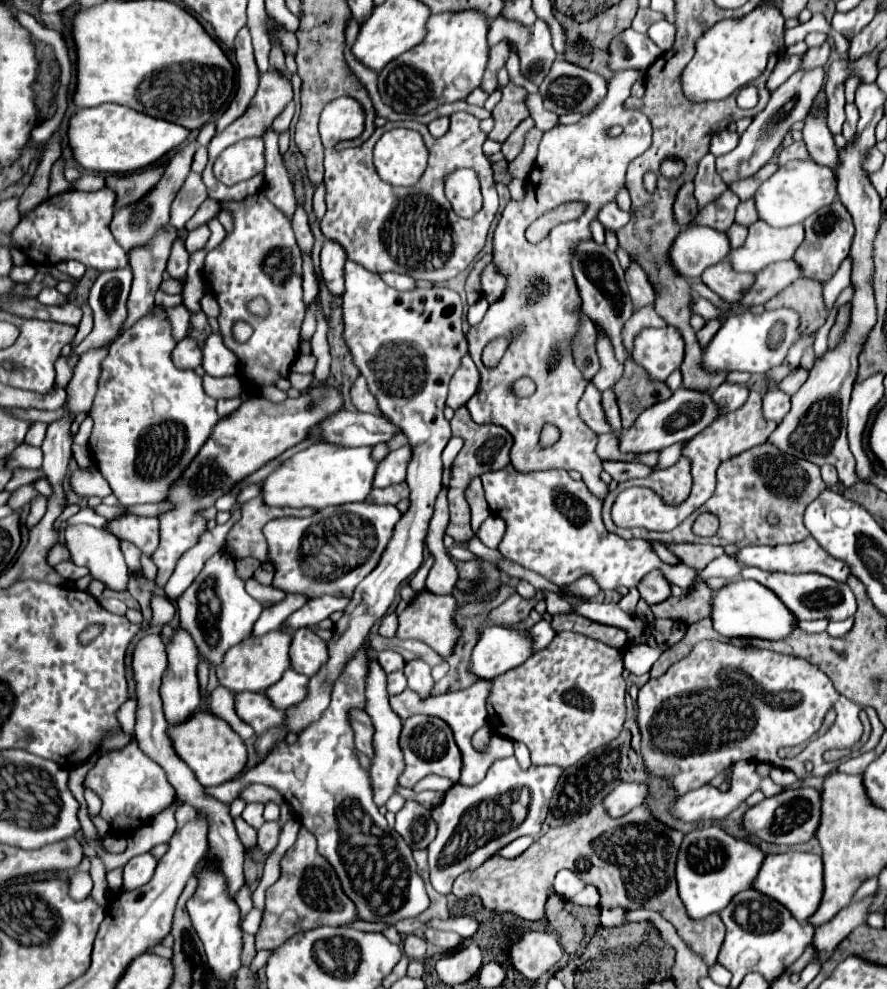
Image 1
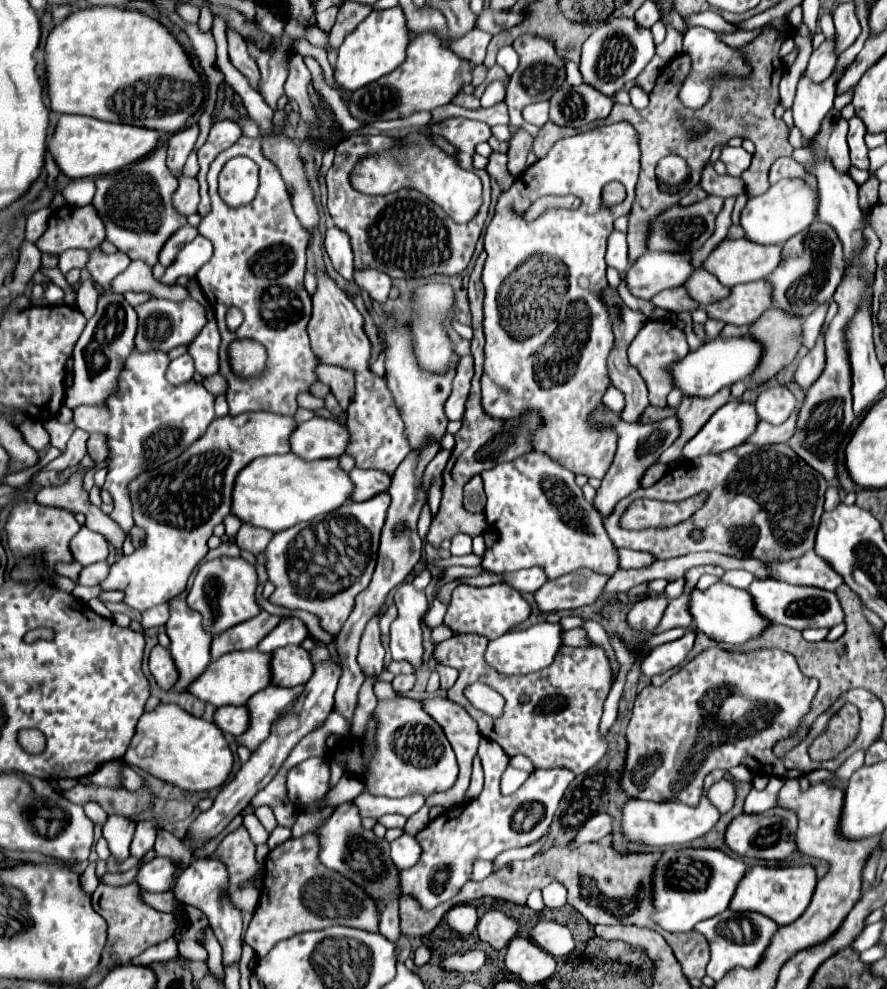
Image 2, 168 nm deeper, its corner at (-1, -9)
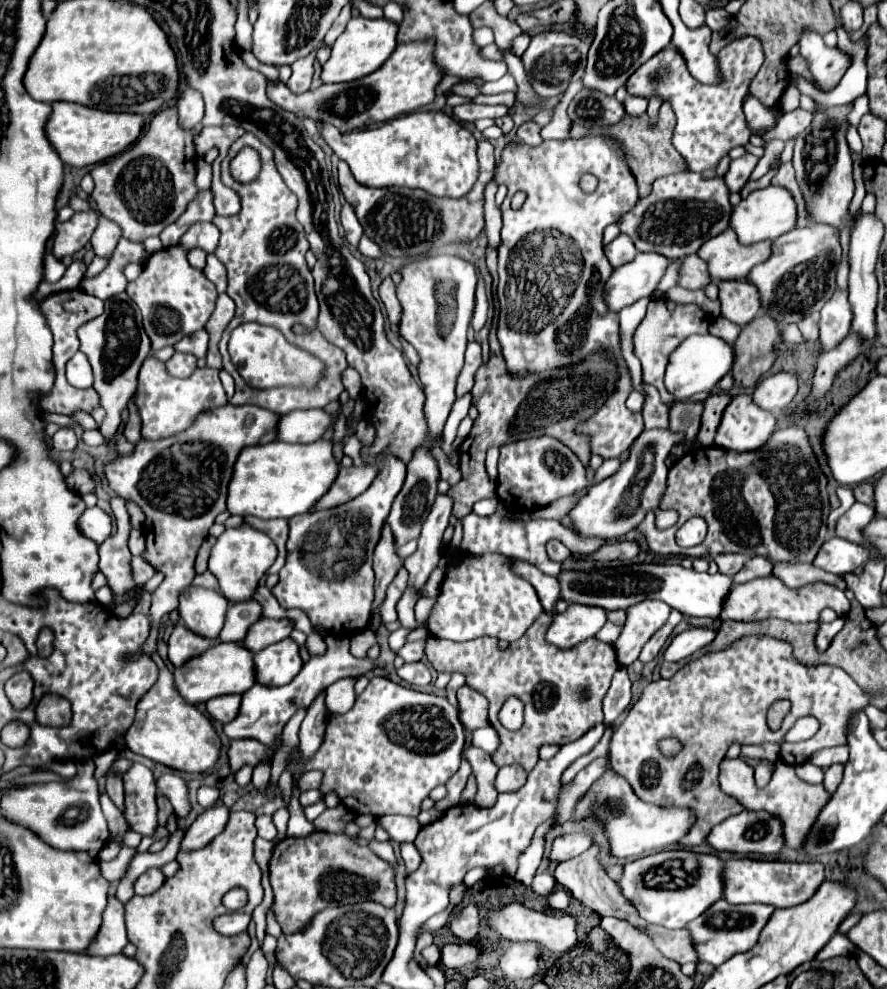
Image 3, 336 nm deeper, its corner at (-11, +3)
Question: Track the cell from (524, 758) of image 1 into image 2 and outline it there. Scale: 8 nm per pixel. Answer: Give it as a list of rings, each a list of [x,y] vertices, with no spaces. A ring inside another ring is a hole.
[[[507,768],[503,778],[501,778],[501,792],[503,794],[513,794],[521,788],[521,784],[529,778],[529,774],[525,770],[517,770],[517,768]]]

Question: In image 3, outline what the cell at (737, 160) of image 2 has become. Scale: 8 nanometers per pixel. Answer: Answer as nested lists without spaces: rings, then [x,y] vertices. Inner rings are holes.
[[[747,154],[739,160],[731,160],[731,166],[725,174],[727,188],[731,192],[739,192],[747,184],[747,180],[749,180],[755,166],[757,166],[757,156],[753,156],[753,154]]]

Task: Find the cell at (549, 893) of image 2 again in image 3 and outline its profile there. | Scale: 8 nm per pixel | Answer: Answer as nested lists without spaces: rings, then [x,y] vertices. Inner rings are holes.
[[[541,872],[541,874],[535,874],[533,876],[533,882],[531,882],[531,890],[539,896],[549,896],[553,890],[555,890],[555,878],[547,872]]]

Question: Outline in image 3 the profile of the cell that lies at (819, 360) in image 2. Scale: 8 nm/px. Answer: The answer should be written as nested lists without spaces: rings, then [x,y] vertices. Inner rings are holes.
[[[839,290],[821,310],[821,344],[823,350],[831,350],[851,332],[851,306],[847,290]]]

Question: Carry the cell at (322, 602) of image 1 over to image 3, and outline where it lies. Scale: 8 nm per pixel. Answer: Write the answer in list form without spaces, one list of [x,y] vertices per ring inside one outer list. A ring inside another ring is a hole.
[[[283,618],[283,620],[257,620],[249,630],[247,636],[243,638],[243,648],[247,648],[249,652],[259,652],[283,638],[287,638],[293,630],[293,622]]]

